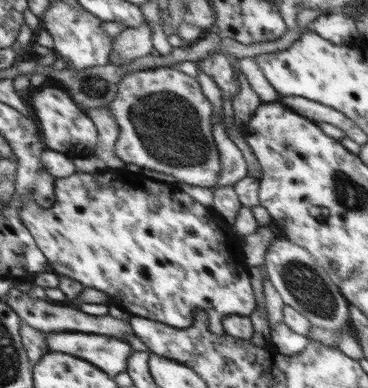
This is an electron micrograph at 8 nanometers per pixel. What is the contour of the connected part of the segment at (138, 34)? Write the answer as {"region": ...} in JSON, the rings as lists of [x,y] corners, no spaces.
{"region":[[[148,24],[140,28],[129,27],[115,38],[113,53],[119,56],[123,62],[132,63],[143,56],[154,52],[154,40],[152,40],[152,28]]]}

